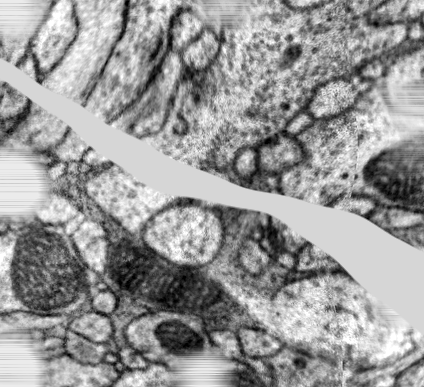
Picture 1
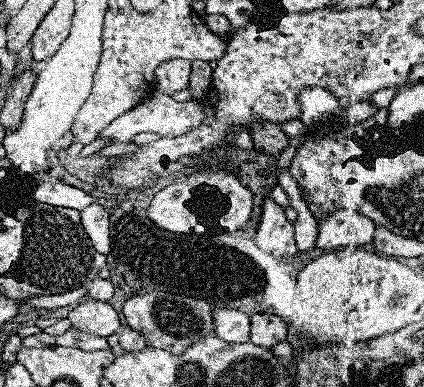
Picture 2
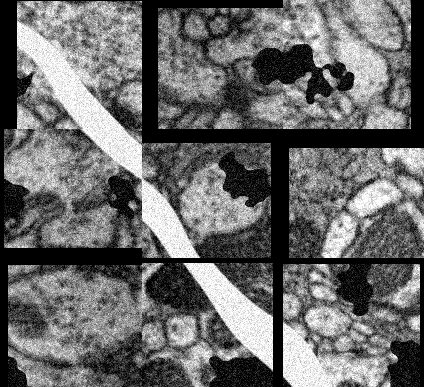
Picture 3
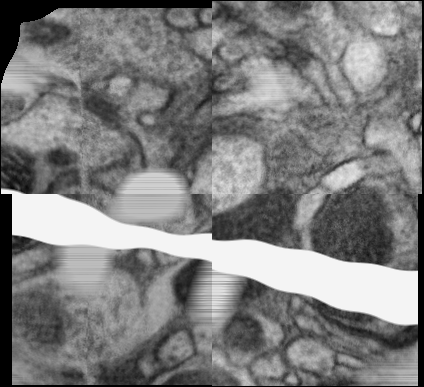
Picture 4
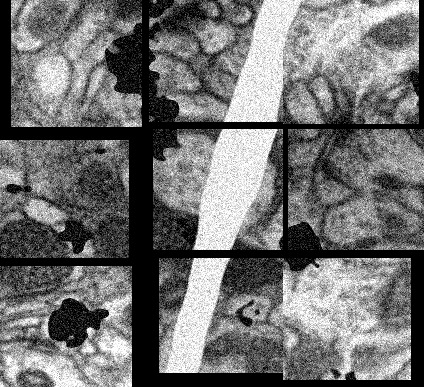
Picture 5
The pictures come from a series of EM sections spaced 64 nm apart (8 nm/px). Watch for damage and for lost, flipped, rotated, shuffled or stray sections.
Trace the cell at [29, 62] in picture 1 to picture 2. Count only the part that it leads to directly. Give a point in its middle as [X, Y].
[17, 95]

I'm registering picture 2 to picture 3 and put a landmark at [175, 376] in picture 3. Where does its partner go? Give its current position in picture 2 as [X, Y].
[238, 369]

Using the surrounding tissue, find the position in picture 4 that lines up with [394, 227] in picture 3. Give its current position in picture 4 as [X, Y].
[363, 195]

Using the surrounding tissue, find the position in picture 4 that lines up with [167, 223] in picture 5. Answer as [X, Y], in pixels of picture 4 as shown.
[248, 216]

